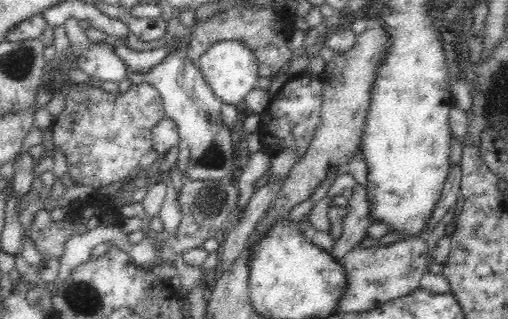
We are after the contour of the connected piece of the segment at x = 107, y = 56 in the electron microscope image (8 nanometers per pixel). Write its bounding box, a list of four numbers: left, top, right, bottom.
[76,42,126,83]

